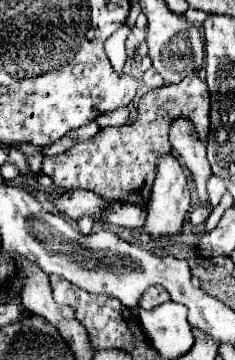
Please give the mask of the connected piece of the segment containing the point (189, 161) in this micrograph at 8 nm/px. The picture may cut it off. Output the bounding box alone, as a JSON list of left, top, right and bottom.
[169,119,211,203]

